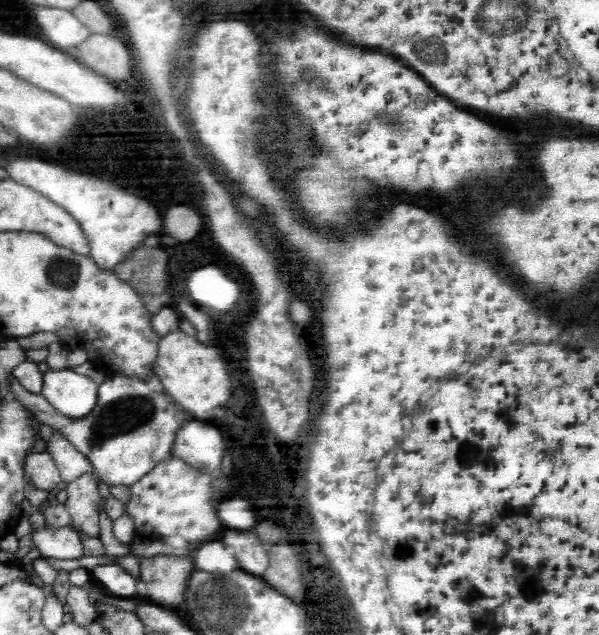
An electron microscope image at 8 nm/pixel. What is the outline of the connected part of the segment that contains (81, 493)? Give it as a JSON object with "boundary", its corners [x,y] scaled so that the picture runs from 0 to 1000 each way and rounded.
{"boundary":[[[144,745],[110,765],[109,800],[127,835],[152,847],[165,846],[165,800],[170,784],[154,746]]]}

